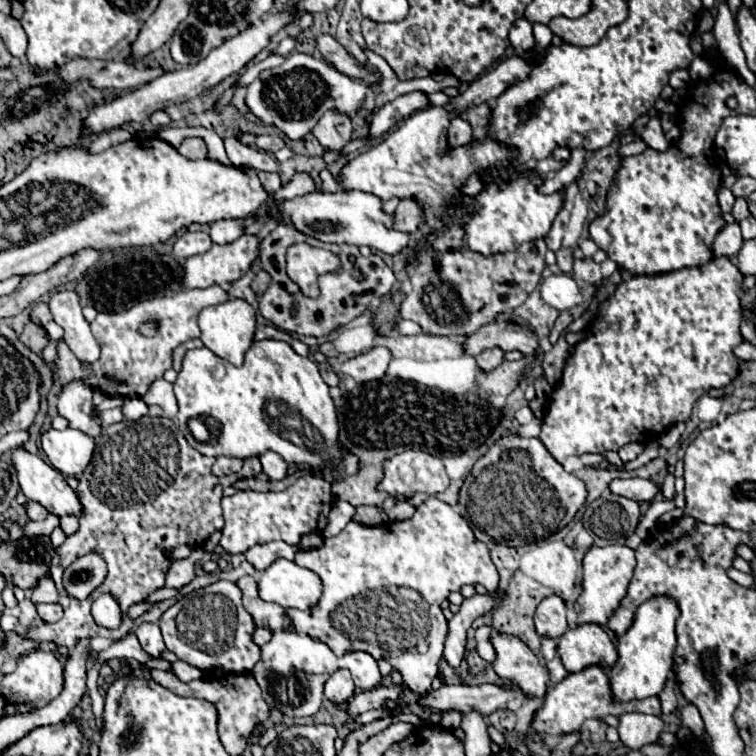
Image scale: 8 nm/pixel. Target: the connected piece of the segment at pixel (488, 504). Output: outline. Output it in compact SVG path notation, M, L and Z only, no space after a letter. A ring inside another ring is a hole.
M513 435L499 439L497 445L503 445L501 461L489 467L491 465L489 459L485 457L479 459L477 465L473 467L471 479L464 482L459 493L459 502L462 505L467 504L469 517L475 523L473 529L477 537L485 541L487 533L497 543L519 547L555 535L575 517L579 507L585 503L587 499L585 481L567 473L555 459L551 459L551 453L543 447L543 443L539 443L539 439L521 439L519 435ZM525 449L533 449L531 451L533 457L529 457Z

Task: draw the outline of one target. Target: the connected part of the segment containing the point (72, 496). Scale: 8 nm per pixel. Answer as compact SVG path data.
M25 449L15 451L13 465L17 469L21 491L29 501L41 503L49 513L57 517L75 515L79 519L81 501L57 469L47 465L37 455L27 453Z

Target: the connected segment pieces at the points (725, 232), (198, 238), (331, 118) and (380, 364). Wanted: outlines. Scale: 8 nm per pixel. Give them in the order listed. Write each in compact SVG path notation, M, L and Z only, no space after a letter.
M727 223L715 237L713 245L711 245L711 253L713 253L713 259L719 259L719 257L735 257L739 253L743 245L743 237L741 237L741 231L739 231L739 225L737 223Z
M197 231L197 233L183 233L175 245L173 245L173 253L181 259L187 259L191 255L201 255L201 253L207 253L211 249L213 241L209 237L207 231Z
M325 115L317 123L313 135L317 137L323 149L341 151L351 141L351 135L353 135L351 121L343 119L343 115Z
M373 347L367 353L361 353L341 365L341 373L353 377L359 383L381 379L387 373L391 361L391 351L387 347Z

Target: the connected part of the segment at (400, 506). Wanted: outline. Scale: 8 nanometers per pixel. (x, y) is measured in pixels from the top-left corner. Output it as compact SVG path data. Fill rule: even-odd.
M397 503L387 512L390 522L411 519L413 513L415 513L415 507L409 503Z

